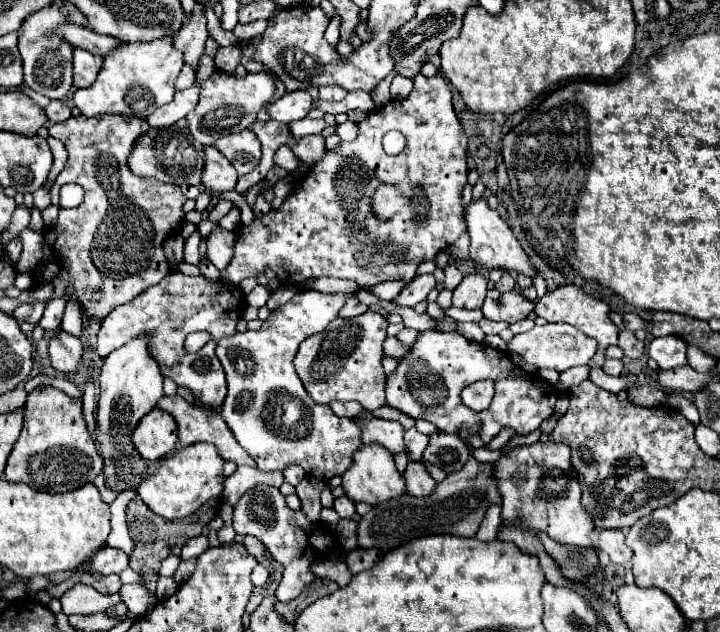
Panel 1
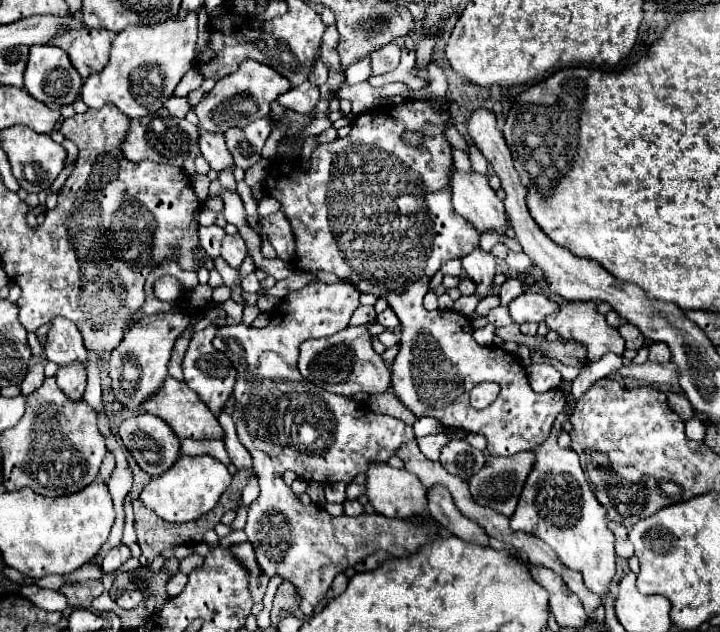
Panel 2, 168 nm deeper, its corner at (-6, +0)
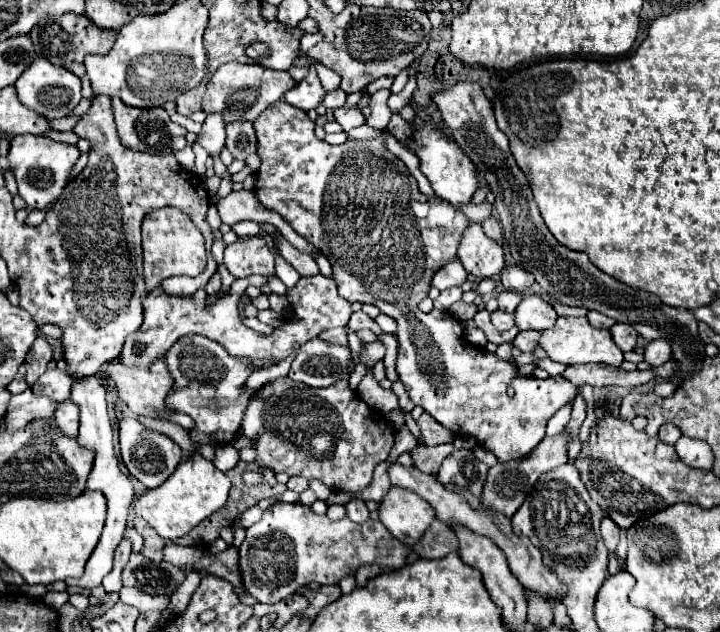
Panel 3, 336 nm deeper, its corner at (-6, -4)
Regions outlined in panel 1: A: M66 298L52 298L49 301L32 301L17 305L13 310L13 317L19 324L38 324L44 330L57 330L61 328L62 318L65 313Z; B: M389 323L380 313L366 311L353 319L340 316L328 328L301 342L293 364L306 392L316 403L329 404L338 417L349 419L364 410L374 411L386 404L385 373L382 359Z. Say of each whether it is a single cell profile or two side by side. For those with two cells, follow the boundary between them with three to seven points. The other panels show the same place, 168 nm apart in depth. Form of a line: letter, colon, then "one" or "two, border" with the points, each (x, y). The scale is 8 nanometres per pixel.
A: two, border (47, 301), (43, 312), (38, 323)
B: two, border (329, 404), (333, 400), (352, 399), (356, 400), (365, 409)

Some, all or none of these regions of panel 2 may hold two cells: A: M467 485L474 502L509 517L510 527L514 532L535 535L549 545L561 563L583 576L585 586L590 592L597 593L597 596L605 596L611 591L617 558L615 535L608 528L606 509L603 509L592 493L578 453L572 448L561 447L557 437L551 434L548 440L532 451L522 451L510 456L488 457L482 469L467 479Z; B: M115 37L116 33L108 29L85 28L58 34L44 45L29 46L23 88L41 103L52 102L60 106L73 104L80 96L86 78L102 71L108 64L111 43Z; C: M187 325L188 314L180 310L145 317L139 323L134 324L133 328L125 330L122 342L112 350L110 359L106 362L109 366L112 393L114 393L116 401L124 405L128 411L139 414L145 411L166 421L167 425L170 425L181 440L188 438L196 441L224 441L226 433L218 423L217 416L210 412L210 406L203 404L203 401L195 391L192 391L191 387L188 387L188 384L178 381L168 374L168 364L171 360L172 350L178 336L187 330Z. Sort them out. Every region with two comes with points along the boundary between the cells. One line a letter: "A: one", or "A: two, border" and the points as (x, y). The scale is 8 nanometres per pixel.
A: two, border (532, 451), (534, 455), (533, 462), (523, 482), (515, 508), (509, 517)
B: two, border (47, 44), (58, 46), (69, 57), (70, 63), (83, 81)
C: two, border (168, 376), (163, 380), (163, 385), (142, 406), (144, 410)

